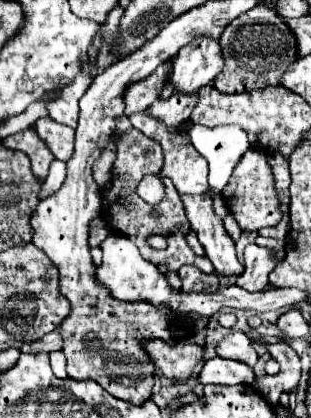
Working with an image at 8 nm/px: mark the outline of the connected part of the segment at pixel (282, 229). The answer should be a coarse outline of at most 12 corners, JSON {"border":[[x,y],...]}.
{"border":[[286,212],[278,226],[262,228],[264,238],[284,240],[290,230]]}

